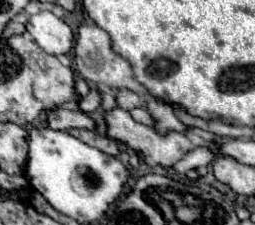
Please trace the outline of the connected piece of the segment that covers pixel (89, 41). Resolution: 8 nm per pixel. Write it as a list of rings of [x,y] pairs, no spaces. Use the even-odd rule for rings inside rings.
[[[82,25],[80,27],[76,47],[74,47],[74,61],[76,61],[78,73],[90,83],[102,83],[112,89],[130,89],[138,95],[148,95],[148,89],[134,79],[130,63],[112,51],[110,35],[106,31],[102,31],[98,25]]]

